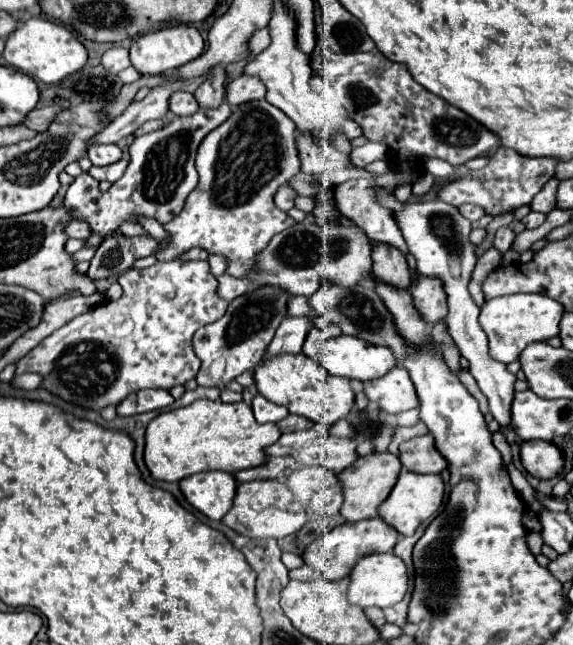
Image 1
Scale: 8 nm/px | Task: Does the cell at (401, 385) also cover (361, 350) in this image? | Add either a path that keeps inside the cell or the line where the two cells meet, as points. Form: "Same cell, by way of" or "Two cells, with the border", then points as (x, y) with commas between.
Two cells, with the border (360, 384), (371, 379), (378, 379), (380, 376), (386, 375), (391, 369), (393, 369), (393, 367), (396, 366)

